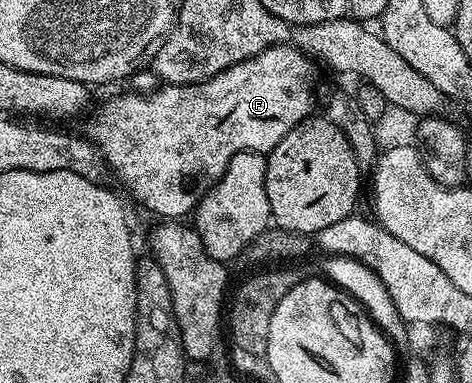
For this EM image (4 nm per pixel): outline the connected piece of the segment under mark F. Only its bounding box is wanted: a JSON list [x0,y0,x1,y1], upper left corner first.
[88,44,316,218]

